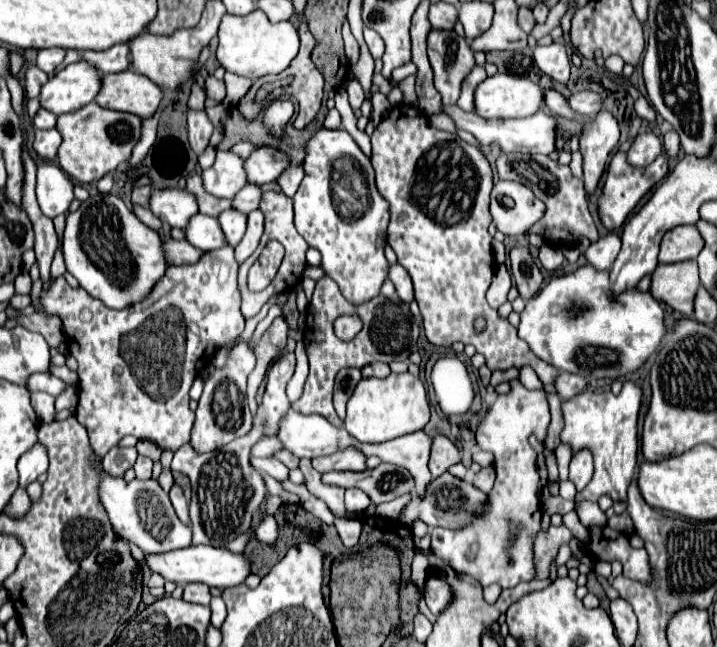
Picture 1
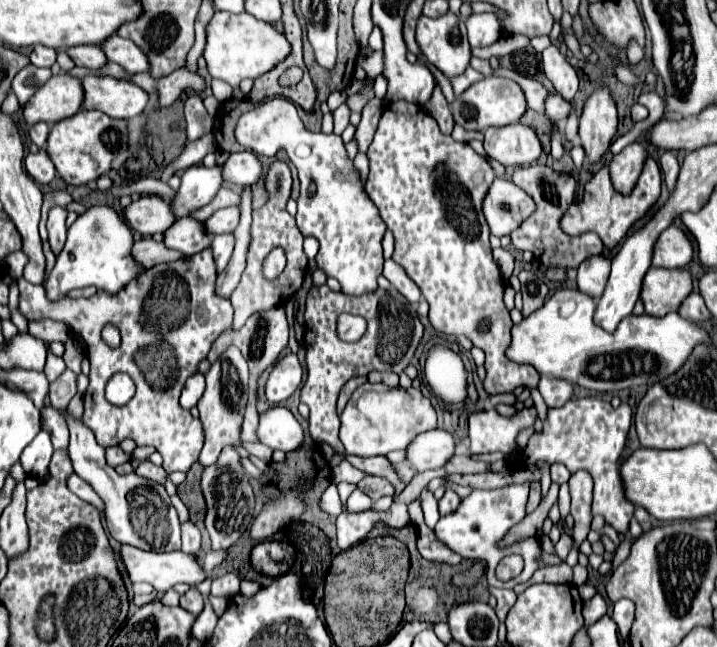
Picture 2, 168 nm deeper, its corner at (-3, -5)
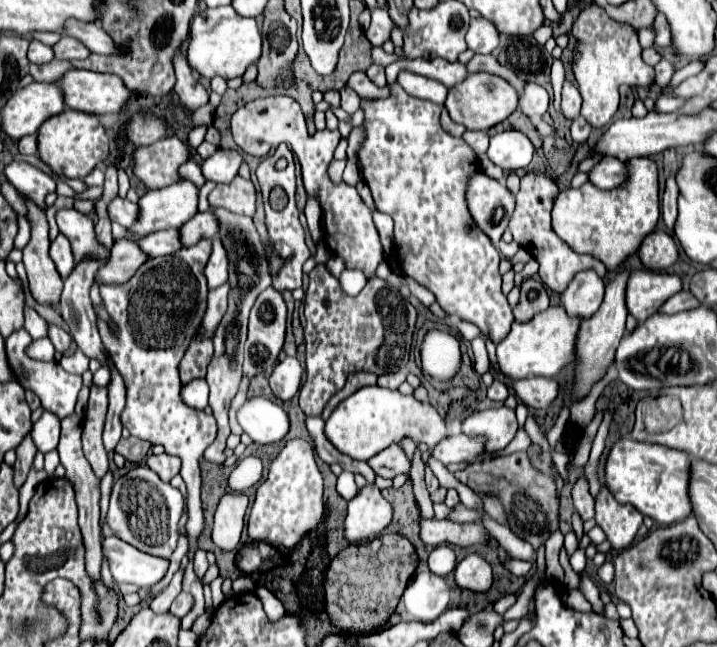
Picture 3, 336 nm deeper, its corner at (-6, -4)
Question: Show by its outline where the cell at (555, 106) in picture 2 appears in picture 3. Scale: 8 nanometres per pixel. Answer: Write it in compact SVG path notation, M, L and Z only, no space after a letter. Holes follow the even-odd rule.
M526 83L524 91L518 95L518 109L528 115L544 115L548 109L548 93L544 87L536 85L536 83Z

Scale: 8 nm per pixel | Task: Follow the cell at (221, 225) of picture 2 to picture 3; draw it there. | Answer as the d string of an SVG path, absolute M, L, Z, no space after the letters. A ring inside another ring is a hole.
M210 211L194 215L194 219L188 219L180 227L180 239L182 239L184 247L196 245L202 237L212 239L216 233L218 233L218 221Z

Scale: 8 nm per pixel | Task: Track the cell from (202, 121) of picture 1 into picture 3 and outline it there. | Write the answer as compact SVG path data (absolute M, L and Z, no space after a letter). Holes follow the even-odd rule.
M178 47L178 51L174 53L174 59L172 59L172 65L174 65L174 73L176 73L176 85L174 85L174 91L180 99L180 103L188 109L188 111L194 111L198 109L200 105L208 103L208 91L198 83L194 81L192 77L192 69L188 67L188 61L186 61L186 55L182 53L182 49Z

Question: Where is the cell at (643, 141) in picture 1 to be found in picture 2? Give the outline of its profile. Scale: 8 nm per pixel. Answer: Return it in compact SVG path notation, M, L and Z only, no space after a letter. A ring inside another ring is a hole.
M633 142L613 158L613 162L609 164L609 170L611 170L611 180L615 190L619 190L621 194L629 194L633 190L643 170L643 160L647 160L647 156L649 154L645 146L639 142Z

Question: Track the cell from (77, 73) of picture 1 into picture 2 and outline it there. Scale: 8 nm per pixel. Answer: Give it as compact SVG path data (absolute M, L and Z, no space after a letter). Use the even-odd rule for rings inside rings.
M71 74L51 76L27 102L23 116L27 124L47 122L55 124L63 118L75 116L83 108L83 84L81 78Z

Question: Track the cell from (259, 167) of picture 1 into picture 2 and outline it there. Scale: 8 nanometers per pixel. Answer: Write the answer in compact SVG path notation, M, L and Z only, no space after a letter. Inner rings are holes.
M249 150L231 154L229 160L223 164L223 178L233 184L253 186L261 178L261 162Z

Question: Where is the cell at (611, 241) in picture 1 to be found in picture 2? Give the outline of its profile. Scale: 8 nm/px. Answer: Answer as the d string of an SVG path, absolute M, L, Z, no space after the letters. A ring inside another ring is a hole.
M605 254L589 256L577 268L577 288L599 300L605 290L609 270L611 270L611 258L607 258Z

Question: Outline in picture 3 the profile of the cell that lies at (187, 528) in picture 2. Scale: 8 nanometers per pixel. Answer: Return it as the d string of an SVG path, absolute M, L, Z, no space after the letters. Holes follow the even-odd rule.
M198 549L194 555L194 571L198 575L198 579L204 579L204 573L208 569L208 559L206 559L206 551Z

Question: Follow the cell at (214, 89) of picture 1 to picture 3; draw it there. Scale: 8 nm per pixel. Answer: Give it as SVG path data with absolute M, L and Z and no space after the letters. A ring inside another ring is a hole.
M52 59L46 65L30 65L28 73L34 77L34 81L46 81L46 83L54 83L62 73L66 73L70 69L70 63L66 61L58 61Z

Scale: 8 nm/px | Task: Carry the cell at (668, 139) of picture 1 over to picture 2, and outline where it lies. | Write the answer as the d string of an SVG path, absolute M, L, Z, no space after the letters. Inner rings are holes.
M663 152L663 156L659 158L659 166L661 166L661 172L663 172L663 178L665 178L665 184L669 186L669 190L673 190L675 182L677 182L677 174L679 174L679 160L673 152Z

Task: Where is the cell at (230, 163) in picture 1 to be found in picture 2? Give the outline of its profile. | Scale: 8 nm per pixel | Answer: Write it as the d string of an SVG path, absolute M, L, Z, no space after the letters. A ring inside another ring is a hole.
M203 164L191 166L181 176L181 188L177 190L177 196L171 200L173 214L177 218L189 216L189 210L197 210L205 204L209 204L219 188L223 186L223 172L221 166L207 168Z

